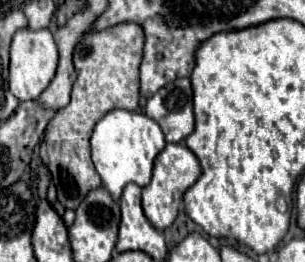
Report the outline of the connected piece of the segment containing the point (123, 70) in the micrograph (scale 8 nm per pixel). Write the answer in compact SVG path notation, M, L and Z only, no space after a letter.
M126 22L86 34L74 50L74 66L78 78L72 88L72 100L48 122L39 144L40 157L48 166L52 182L58 188L58 202L66 209L76 210L86 194L102 184L90 160L90 136L94 124L114 108L138 110L138 68L142 62L142 46L142 28L134 22Z

